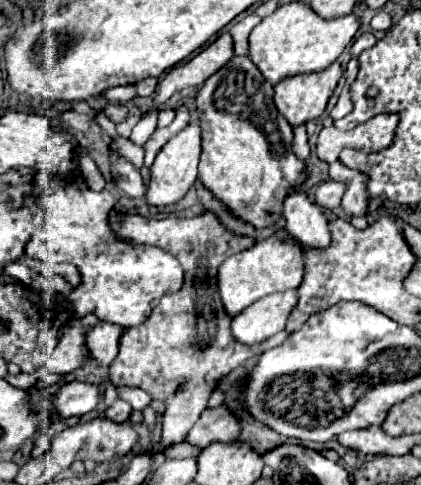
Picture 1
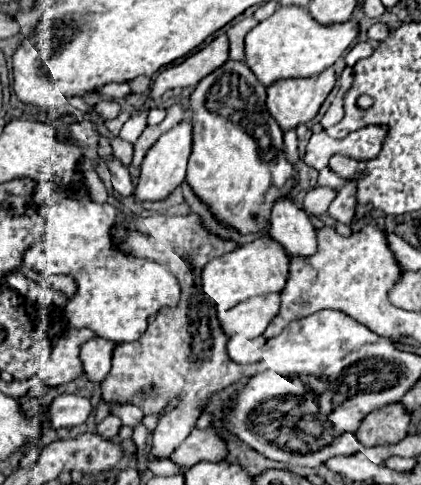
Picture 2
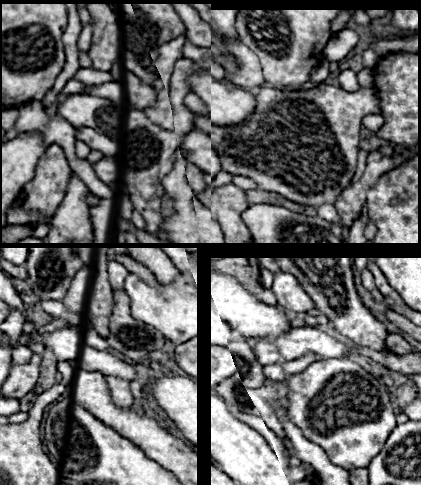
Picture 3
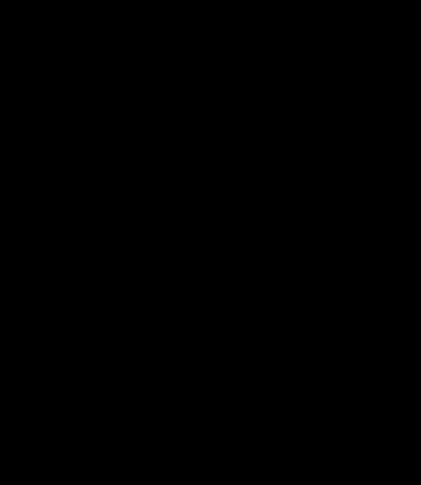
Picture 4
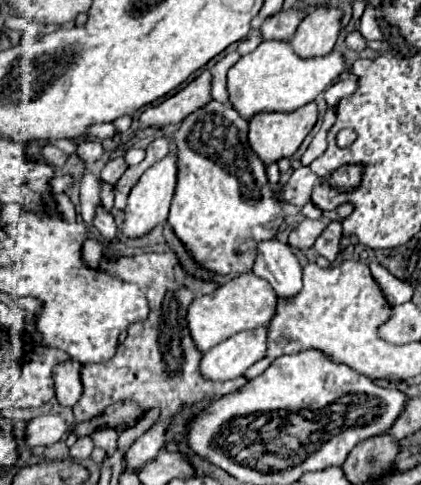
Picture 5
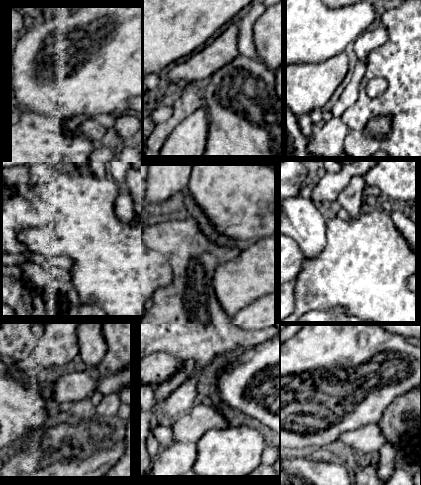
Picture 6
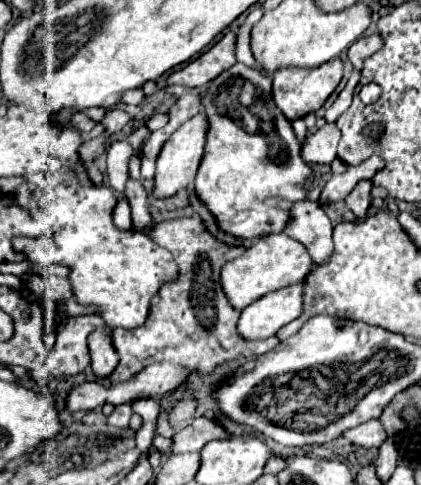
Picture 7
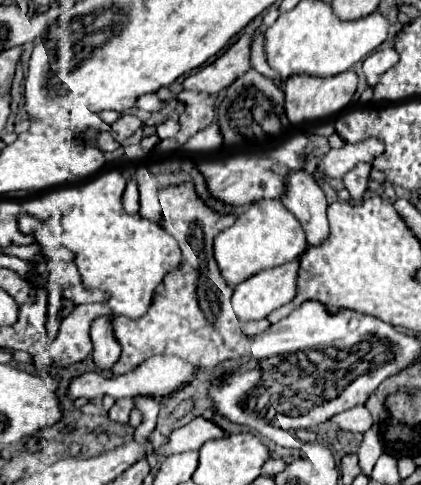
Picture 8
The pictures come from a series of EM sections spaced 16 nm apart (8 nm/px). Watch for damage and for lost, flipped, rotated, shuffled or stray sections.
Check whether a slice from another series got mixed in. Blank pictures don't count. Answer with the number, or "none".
3

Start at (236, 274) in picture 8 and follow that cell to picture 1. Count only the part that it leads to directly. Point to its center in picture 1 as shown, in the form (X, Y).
(271, 267)

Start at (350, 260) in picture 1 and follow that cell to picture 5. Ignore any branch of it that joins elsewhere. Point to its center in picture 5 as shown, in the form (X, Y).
(339, 314)

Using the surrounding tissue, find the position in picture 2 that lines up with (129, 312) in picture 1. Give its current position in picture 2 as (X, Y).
(124, 327)

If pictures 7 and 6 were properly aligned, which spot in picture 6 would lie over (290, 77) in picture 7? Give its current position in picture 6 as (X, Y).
(296, 71)

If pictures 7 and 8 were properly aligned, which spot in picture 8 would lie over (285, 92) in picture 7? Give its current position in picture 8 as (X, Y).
(298, 106)

